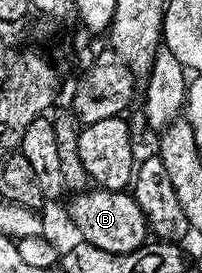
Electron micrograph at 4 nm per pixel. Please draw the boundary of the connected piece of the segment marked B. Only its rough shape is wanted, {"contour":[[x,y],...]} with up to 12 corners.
{"contour":[[81,190],[69,220],[82,241],[127,254],[150,239],[128,191]]}

